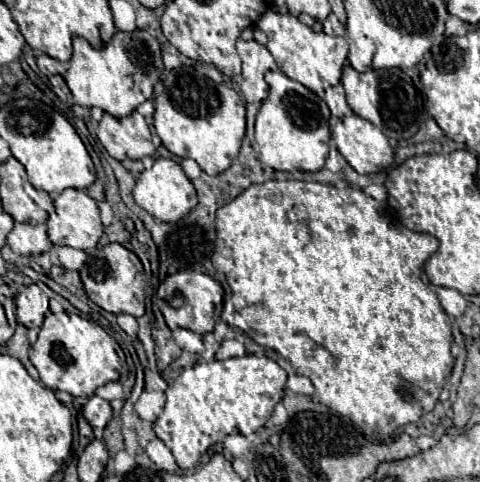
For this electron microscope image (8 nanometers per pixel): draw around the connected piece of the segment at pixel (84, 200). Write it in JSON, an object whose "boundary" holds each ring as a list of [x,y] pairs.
{"boundary":[[[63,190],[55,200],[55,212],[61,220],[61,228],[51,230],[51,242],[55,246],[71,246],[79,250],[91,250],[97,246],[103,224],[99,218],[97,202],[83,190]]]}

